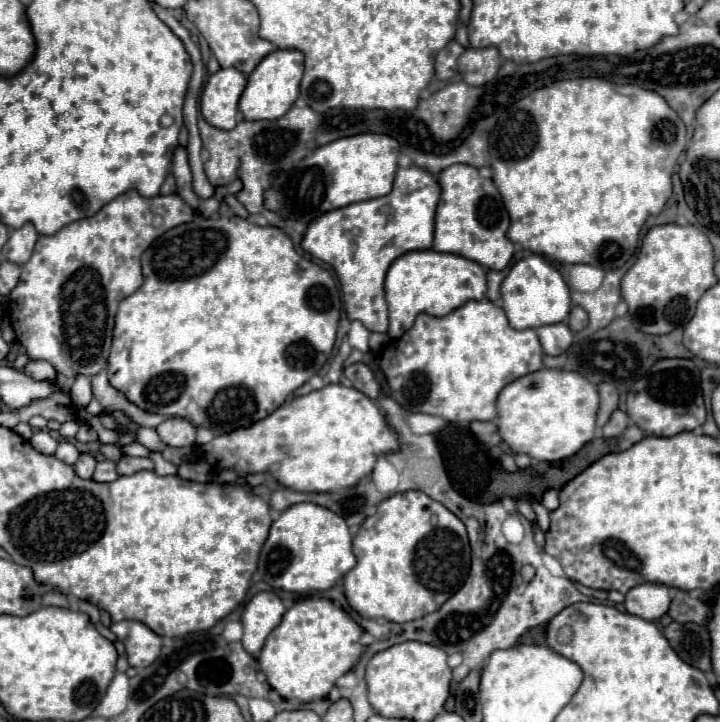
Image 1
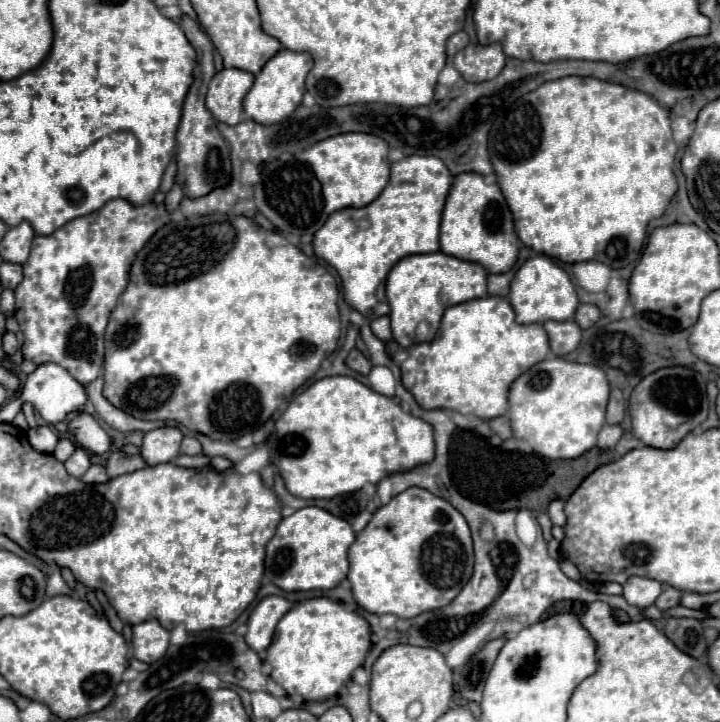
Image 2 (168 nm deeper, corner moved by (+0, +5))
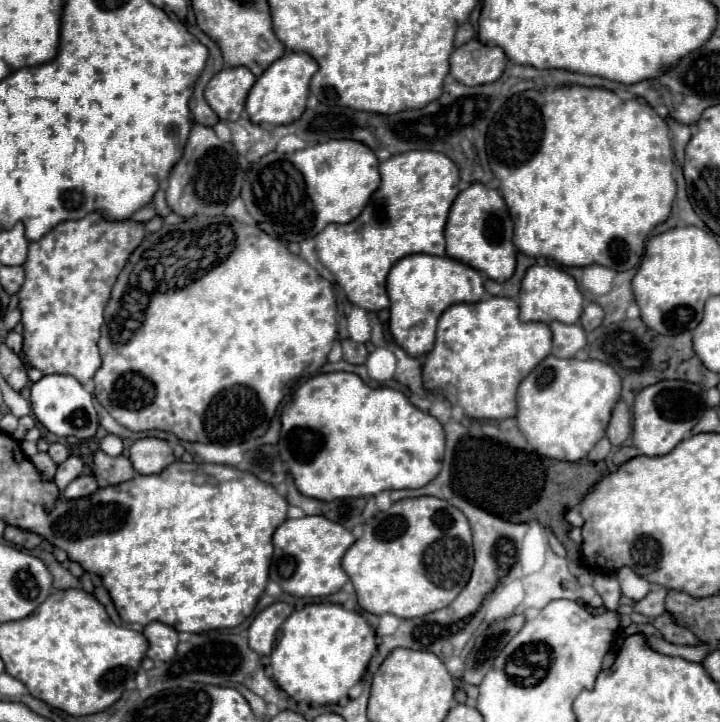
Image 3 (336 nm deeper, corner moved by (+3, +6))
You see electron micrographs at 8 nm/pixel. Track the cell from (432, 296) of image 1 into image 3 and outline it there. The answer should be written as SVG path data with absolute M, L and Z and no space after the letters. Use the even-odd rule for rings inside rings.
M408 255L388 273L386 291L390 297L390 333L396 343L412 357L426 355L434 347L438 317L454 303L476 303L484 297L484 279L480 271L450 257Z

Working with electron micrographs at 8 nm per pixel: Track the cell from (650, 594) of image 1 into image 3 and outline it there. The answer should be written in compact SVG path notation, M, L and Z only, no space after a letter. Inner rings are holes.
M622 567L618 573L618 583L620 583L620 589L622 589L622 595L634 599L634 601L640 601L644 599L648 593L650 593L650 583L642 577L638 577L632 569L628 567Z

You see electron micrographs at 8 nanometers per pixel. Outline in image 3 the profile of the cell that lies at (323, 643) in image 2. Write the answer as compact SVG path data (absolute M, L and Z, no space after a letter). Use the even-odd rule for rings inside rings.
M310 603L294 611L280 627L280 637L270 655L272 679L292 697L294 701L308 701L316 705L338 703L348 691L362 679L366 665L376 651L376 633L357 611L346 610L340 604Z

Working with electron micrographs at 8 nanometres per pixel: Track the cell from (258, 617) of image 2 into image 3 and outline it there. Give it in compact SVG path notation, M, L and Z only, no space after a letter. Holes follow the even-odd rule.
M272 603L264 611L260 611L250 629L248 629L248 645L254 649L258 655L270 655L272 645L276 641L278 627L284 623L284 619L292 613L294 609L288 603Z

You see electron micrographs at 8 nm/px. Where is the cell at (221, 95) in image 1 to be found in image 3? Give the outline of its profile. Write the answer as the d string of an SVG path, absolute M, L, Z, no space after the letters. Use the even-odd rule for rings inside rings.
M244 67L222 69L208 81L204 97L222 121L236 121L244 111L244 101L254 81L256 77Z

